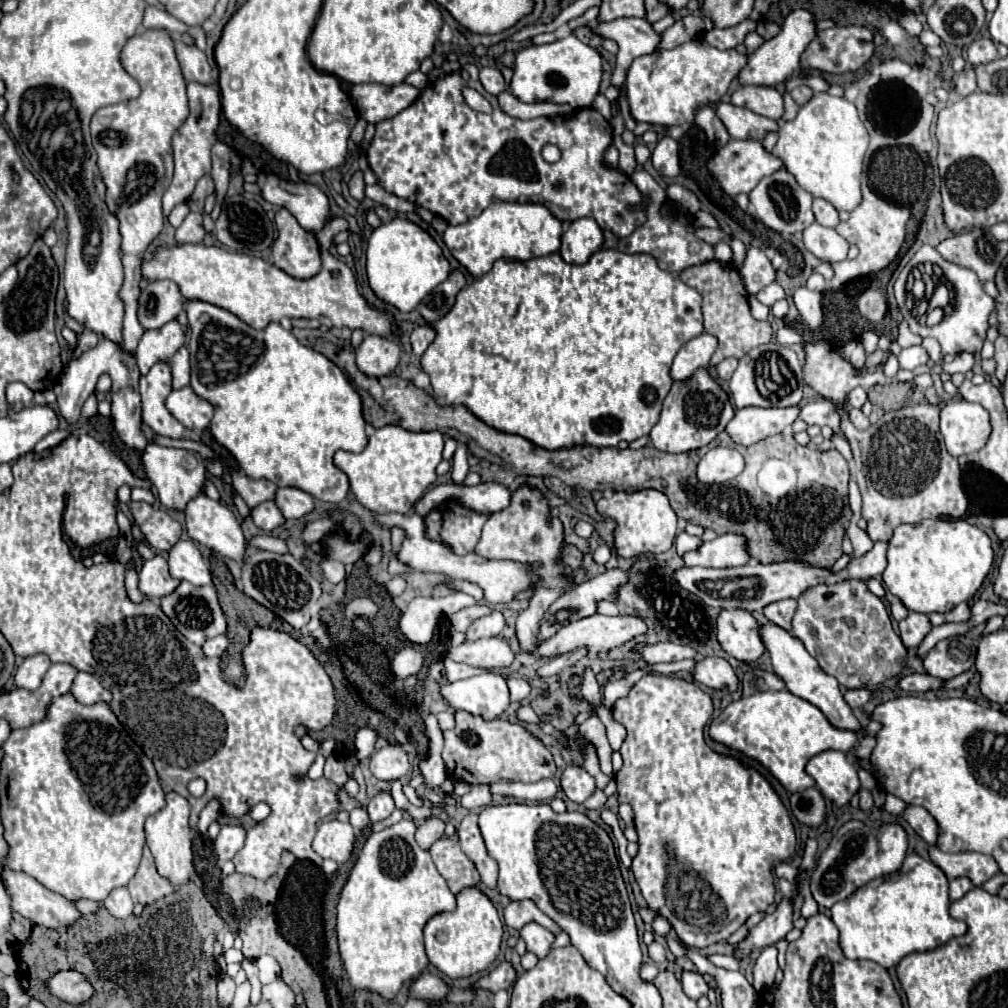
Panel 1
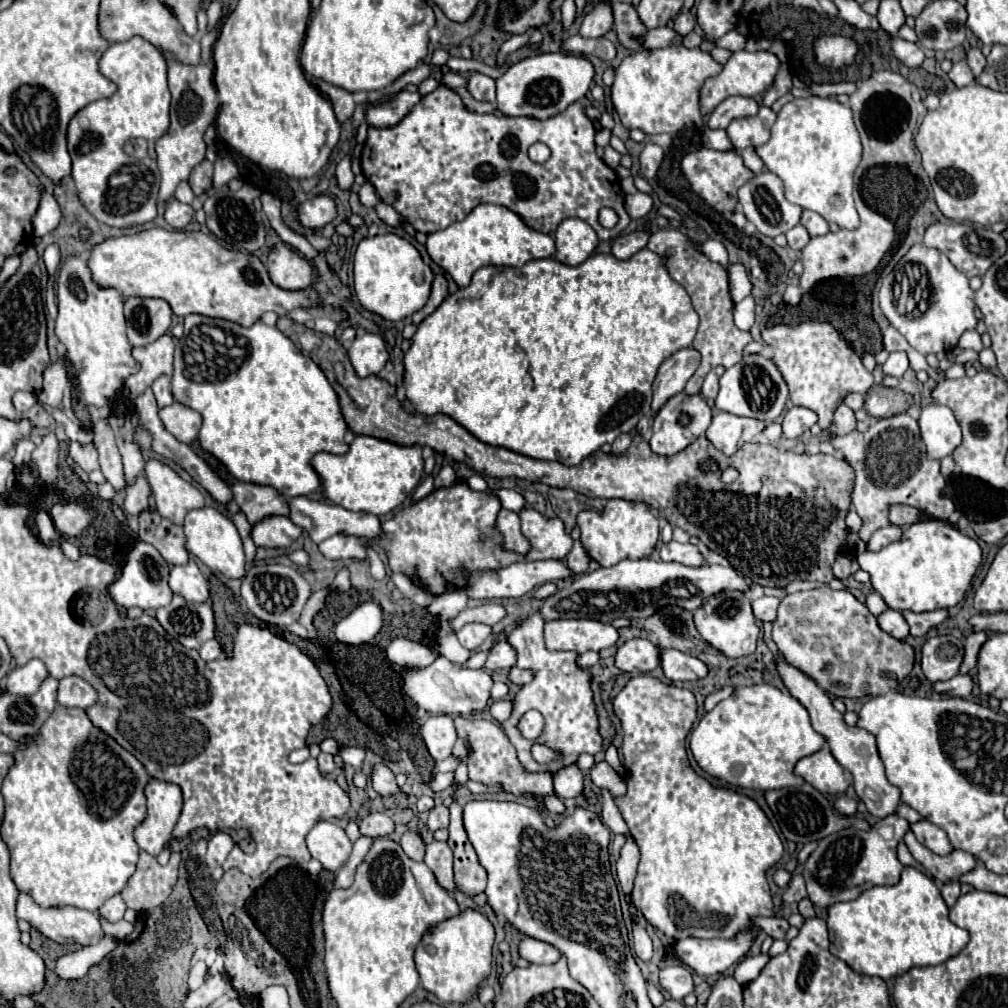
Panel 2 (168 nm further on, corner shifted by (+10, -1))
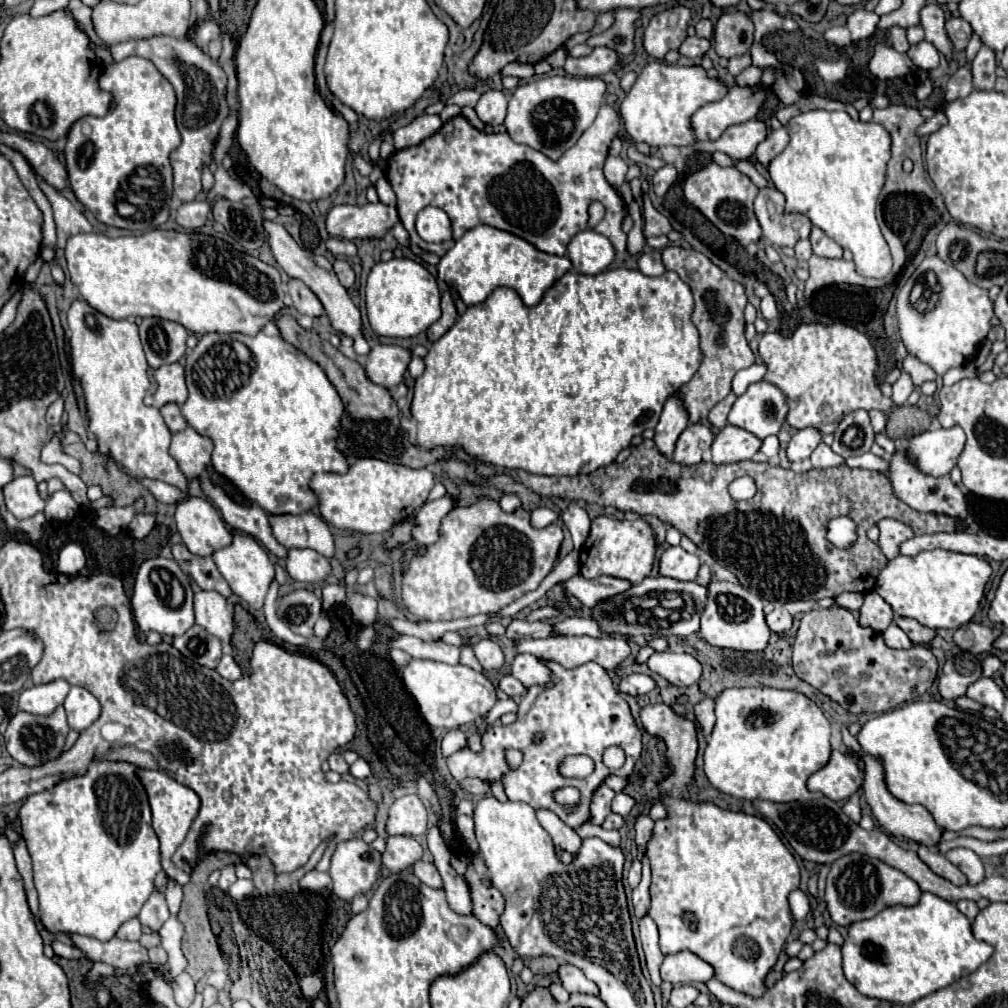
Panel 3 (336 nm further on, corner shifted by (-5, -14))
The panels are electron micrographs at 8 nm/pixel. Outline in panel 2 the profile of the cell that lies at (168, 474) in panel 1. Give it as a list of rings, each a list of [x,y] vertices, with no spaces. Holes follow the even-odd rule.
[[[148,461],[146,463],[148,483],[154,493],[156,511],[182,527],[184,517],[192,509],[204,507],[204,495],[188,481],[180,479],[172,467],[162,461]]]

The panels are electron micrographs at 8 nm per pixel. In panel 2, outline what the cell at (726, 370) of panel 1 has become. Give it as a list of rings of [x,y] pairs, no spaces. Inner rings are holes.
[[[714,367],[708,375],[706,375],[706,379],[704,379],[704,385],[702,385],[702,395],[704,395],[704,399],[714,399],[716,395],[718,395],[718,379],[720,379],[720,375],[724,373],[724,367]]]

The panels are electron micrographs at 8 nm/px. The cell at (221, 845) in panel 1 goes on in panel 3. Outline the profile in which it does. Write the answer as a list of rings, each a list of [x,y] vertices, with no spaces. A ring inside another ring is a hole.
[[[229,864],[229,866],[225,866],[225,868],[221,870],[219,888],[221,888],[221,890],[227,890],[235,880],[237,880],[237,876],[235,876],[235,864]]]

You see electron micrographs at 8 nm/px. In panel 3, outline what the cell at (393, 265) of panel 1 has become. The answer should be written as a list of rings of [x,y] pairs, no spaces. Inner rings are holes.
[[[393,258],[389,262],[377,262],[367,278],[365,284],[365,302],[367,302],[367,318],[371,328],[379,334],[379,336],[387,336],[387,338],[413,338],[421,332],[425,332],[433,322],[439,320],[441,316],[441,292],[437,286],[437,280],[431,276],[431,272],[417,264],[415,260],[409,258]]]

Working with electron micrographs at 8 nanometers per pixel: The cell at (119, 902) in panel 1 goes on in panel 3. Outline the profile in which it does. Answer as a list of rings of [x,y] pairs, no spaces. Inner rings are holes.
[[[131,918],[131,920],[123,922],[121,928],[117,930],[117,936],[121,940],[139,940],[141,938],[141,922],[137,918]]]

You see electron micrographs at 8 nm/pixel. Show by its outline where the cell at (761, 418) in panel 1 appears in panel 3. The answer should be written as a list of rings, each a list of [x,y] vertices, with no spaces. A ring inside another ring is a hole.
[[[727,424],[713,440],[711,454],[715,464],[751,460],[761,448],[761,440],[751,432]]]

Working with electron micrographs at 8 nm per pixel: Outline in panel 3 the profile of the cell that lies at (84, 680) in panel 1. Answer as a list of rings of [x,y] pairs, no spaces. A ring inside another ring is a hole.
[[[71,686],[71,692],[65,698],[65,710],[67,710],[67,718],[69,718],[69,726],[73,730],[83,730],[87,726],[91,726],[99,714],[101,714],[101,704],[99,700],[87,692],[81,686]]]

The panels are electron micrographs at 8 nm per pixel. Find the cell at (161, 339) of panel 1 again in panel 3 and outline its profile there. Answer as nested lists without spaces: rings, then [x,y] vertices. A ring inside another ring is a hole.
[[[179,362],[165,364],[155,370],[157,380],[157,392],[145,398],[147,406],[161,408],[167,402],[183,404],[187,400],[187,386],[185,386],[185,370]]]

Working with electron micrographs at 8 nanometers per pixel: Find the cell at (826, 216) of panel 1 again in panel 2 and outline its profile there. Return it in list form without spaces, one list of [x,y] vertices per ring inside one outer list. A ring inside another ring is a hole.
[[[804,211],[802,213],[802,225],[808,229],[810,237],[818,237],[818,235],[828,233],[828,223],[814,211]]]

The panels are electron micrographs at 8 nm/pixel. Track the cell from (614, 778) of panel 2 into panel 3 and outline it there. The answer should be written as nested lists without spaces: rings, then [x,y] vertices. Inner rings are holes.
[[[639,814],[637,820],[635,820],[635,842],[637,842],[637,848],[639,848],[639,856],[637,856],[639,860],[645,854],[645,844],[651,838],[651,828],[653,828],[653,820],[645,814]]]

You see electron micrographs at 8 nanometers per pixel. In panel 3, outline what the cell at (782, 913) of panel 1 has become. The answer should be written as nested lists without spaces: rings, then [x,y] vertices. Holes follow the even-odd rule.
[[[687,950],[665,956],[661,964],[661,978],[671,984],[693,984],[693,982],[705,984],[713,976],[715,976],[715,968]]]

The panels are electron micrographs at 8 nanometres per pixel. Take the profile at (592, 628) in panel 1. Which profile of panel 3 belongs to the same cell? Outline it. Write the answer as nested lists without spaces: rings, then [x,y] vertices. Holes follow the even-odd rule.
[[[549,636],[549,638],[541,638],[541,640],[517,640],[515,650],[517,652],[529,652],[529,654],[533,654],[537,658],[543,658],[543,660],[555,660],[563,668],[577,668],[577,666],[581,666],[585,662],[597,662],[605,670],[617,668],[631,652],[631,648],[629,648],[625,638],[613,638],[613,636],[605,636],[605,638]]]

